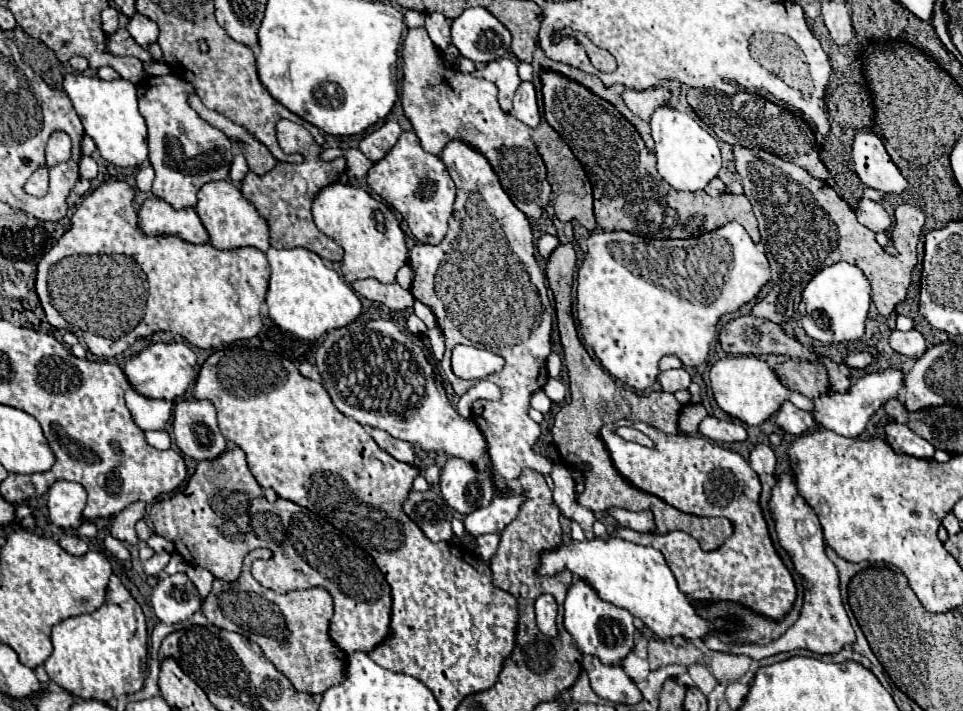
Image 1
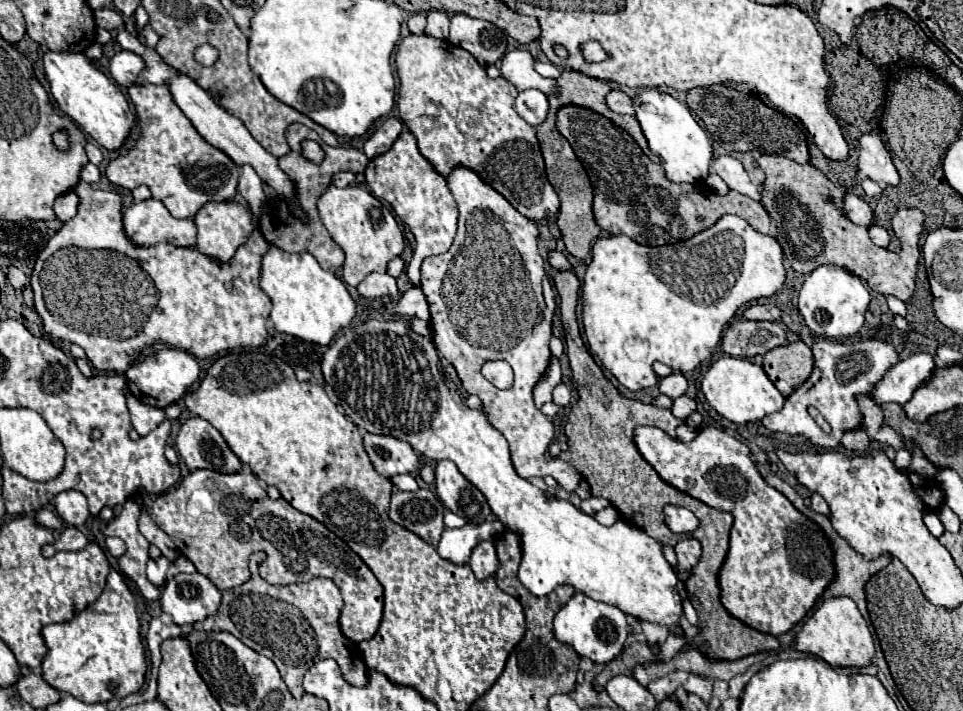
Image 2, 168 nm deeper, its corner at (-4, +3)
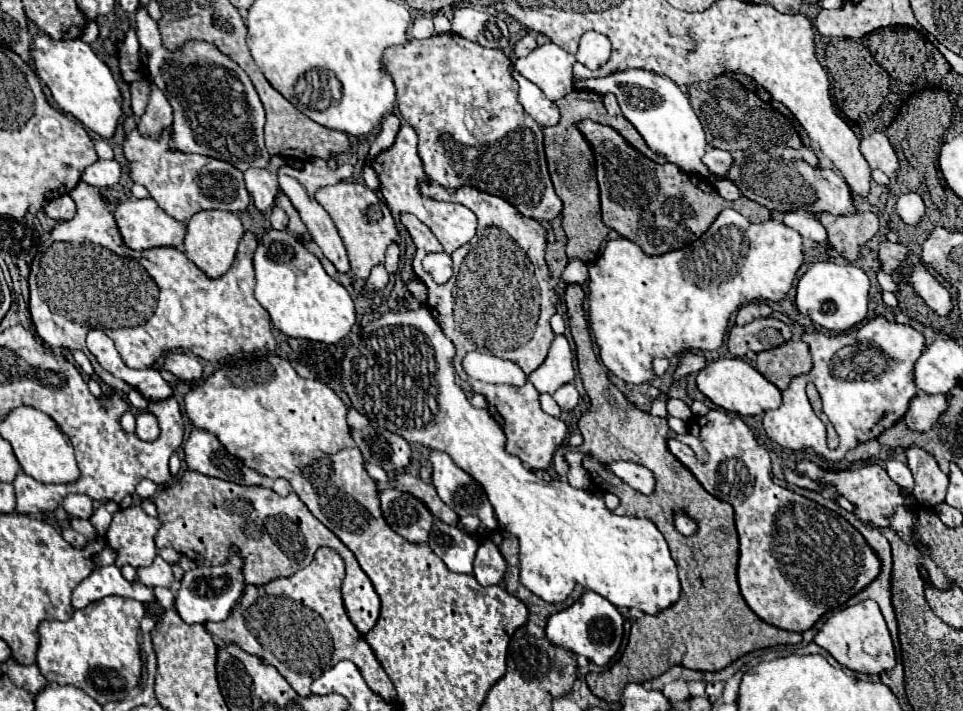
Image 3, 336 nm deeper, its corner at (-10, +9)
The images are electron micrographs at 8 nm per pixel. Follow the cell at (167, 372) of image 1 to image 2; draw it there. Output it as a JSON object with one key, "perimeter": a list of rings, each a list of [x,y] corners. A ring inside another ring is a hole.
{"perimeter":[[[173,347],[161,349],[155,355],[147,357],[145,361],[137,363],[137,365],[133,365],[129,369],[129,375],[125,373],[129,391],[141,403],[155,405],[155,407],[159,408],[165,408],[167,405],[175,403],[177,399],[181,399],[191,389],[191,385],[199,379],[199,363],[197,363],[197,359],[191,353],[183,351],[183,349],[173,349]],[[137,365],[139,365],[139,369],[135,369]]]}

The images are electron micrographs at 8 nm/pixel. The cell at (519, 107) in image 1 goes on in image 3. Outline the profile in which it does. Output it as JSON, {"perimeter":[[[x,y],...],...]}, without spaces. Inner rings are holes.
{"perimeter":[[[516,70],[512,71],[512,75],[517,83],[519,83],[519,103],[523,105],[523,109],[539,125],[543,125],[543,127],[555,125],[559,121],[559,109],[557,109],[557,105],[553,101],[549,101],[537,85],[533,85],[531,81],[527,81]]]}

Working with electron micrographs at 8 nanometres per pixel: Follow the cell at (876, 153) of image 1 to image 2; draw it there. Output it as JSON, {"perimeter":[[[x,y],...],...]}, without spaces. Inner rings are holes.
{"perimeter":[[[865,133],[859,139],[859,161],[857,167],[869,179],[885,185],[897,185],[899,173],[891,161],[887,147],[877,133]]]}

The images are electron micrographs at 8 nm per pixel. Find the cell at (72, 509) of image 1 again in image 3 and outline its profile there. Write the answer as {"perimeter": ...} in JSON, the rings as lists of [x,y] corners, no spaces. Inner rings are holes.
{"perimeter":[[[81,493],[67,495],[63,499],[63,507],[69,515],[79,517],[79,519],[89,519],[93,515],[93,499],[87,495],[81,495]]]}

